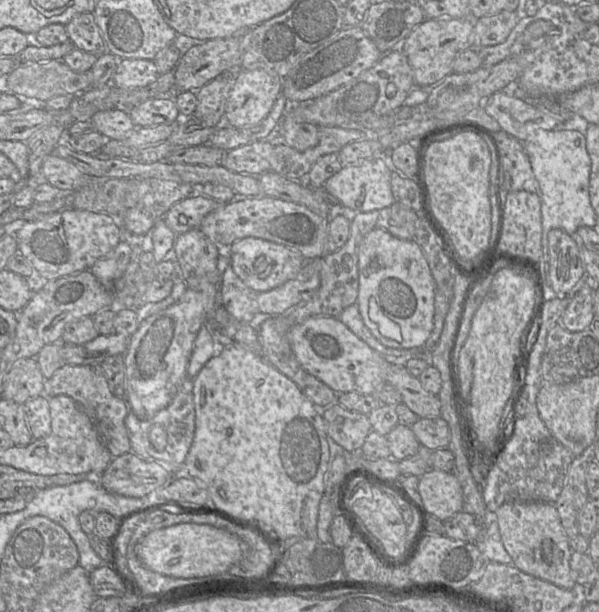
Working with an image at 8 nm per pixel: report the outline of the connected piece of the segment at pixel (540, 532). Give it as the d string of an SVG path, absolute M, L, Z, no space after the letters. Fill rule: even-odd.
M506 502L497 511L496 520L501 541L516 568L560 588L577 592L570 571L572 549L554 504L543 502Z

